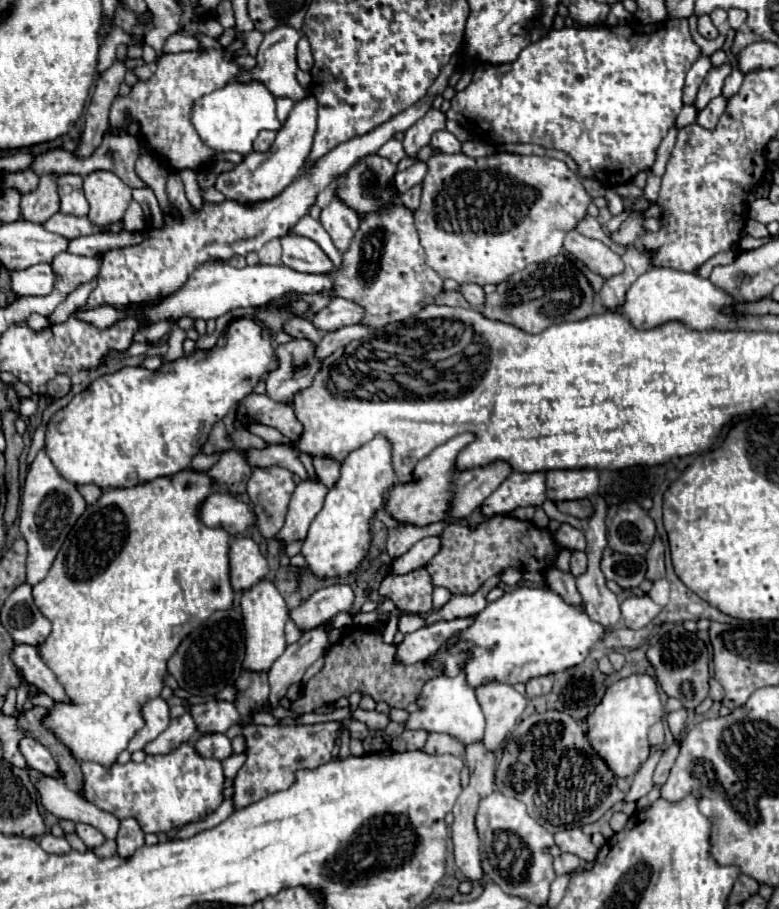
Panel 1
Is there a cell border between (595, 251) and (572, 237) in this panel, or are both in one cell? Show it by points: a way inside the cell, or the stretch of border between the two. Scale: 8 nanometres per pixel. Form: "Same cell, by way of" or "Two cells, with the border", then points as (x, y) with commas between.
Same cell, by way of (584, 241)

